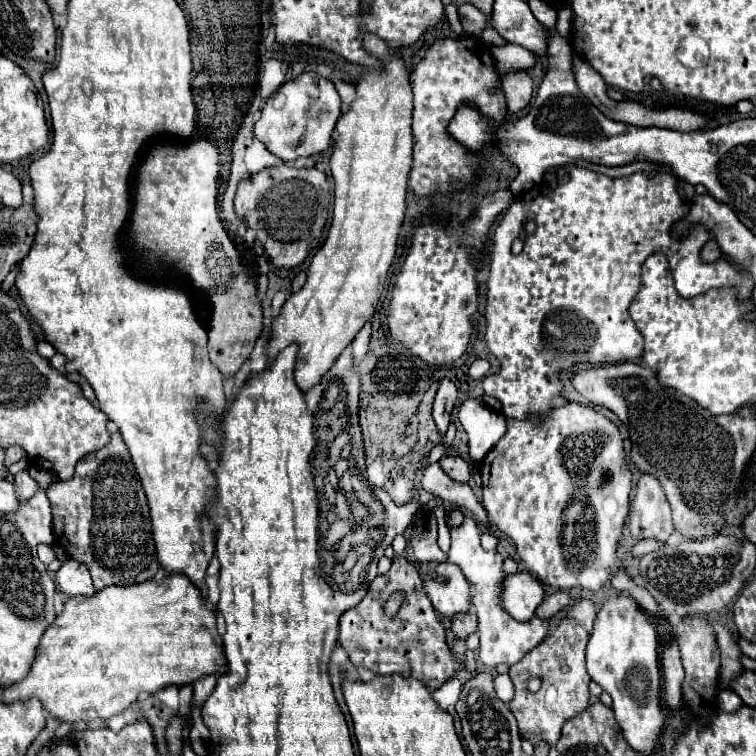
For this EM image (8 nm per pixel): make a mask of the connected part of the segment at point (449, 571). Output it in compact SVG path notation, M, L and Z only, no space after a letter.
M440 562L430 578L424 580L424 590L442 616L450 618L458 612L470 610L470 584L452 562Z

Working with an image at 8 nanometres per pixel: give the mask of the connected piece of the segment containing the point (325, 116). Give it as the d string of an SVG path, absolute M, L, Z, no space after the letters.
M300 74L284 82L264 104L260 120L254 126L256 138L280 160L292 162L300 156L320 154L330 146L332 130L342 114L340 96L332 80L318 74Z

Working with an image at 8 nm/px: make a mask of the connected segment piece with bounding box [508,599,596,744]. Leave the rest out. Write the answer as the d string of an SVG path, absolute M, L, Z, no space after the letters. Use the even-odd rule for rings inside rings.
M581 599L558 624L554 634L546 636L536 648L532 648L520 660L520 664L514 664L508 672L516 688L514 700L508 704L508 708L514 712L518 720L520 734L532 740L534 744L540 740L554 744L560 738L562 724L588 706L590 676L584 666L584 648L592 633L594 618L596 618L596 606L589 599ZM530 678L542 680L538 692L528 690Z

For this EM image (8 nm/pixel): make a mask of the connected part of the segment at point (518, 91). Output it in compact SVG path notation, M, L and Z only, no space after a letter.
M514 70L506 72L502 80L502 88L506 92L506 104L512 114L518 114L524 110L532 98L534 82L526 70Z

